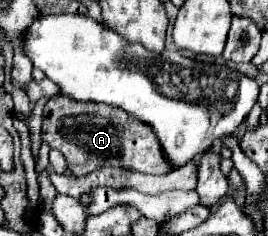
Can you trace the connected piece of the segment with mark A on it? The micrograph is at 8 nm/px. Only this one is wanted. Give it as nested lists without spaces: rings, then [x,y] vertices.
[[[54,96],[44,108],[42,138],[50,148],[62,152],[68,170],[72,170],[74,176],[86,176],[104,166],[120,166],[144,174],[170,172],[170,166],[164,162],[164,154],[160,154],[160,146],[152,130],[148,130],[148,126],[140,126],[140,122],[128,122],[124,112],[112,110],[112,106],[68,102],[64,96]]]

